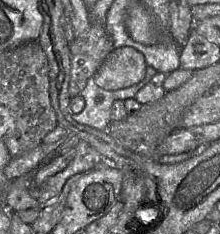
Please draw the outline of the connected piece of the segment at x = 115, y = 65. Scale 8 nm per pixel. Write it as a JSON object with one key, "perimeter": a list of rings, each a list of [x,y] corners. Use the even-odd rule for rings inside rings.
{"perimeter":[[[131,47],[115,48],[94,75],[95,84],[107,91],[138,84],[145,76],[144,55]]]}

